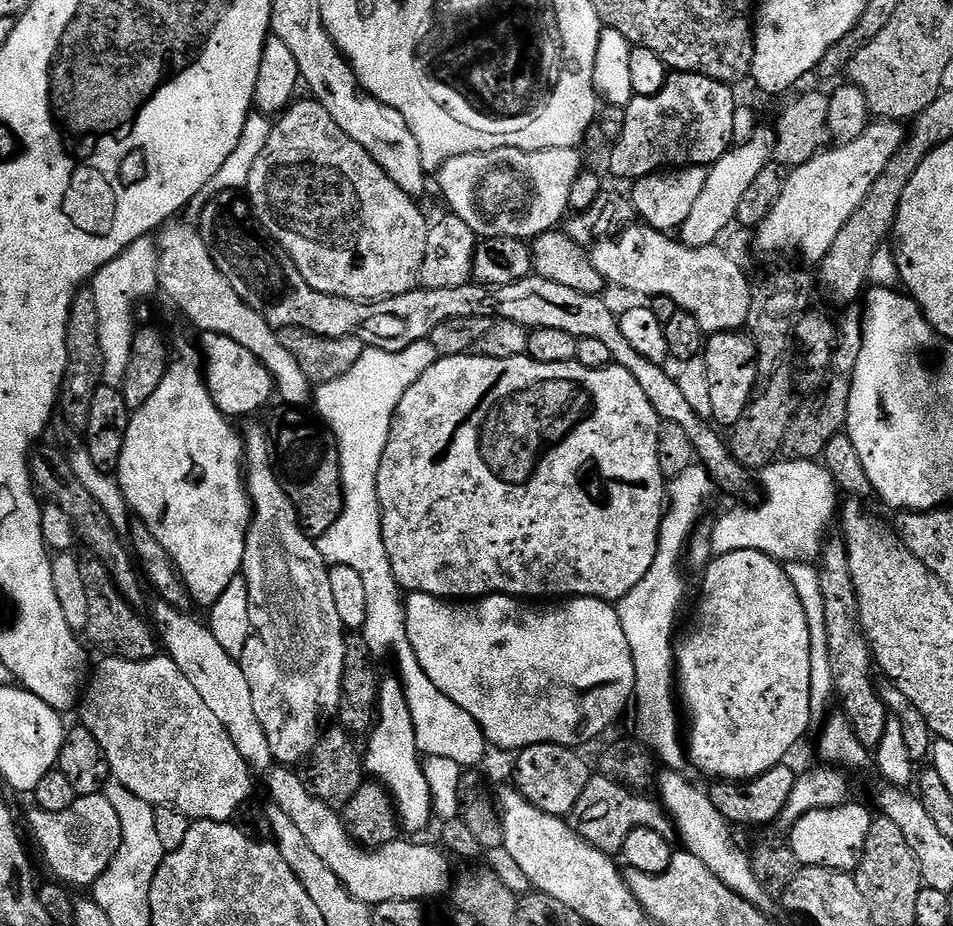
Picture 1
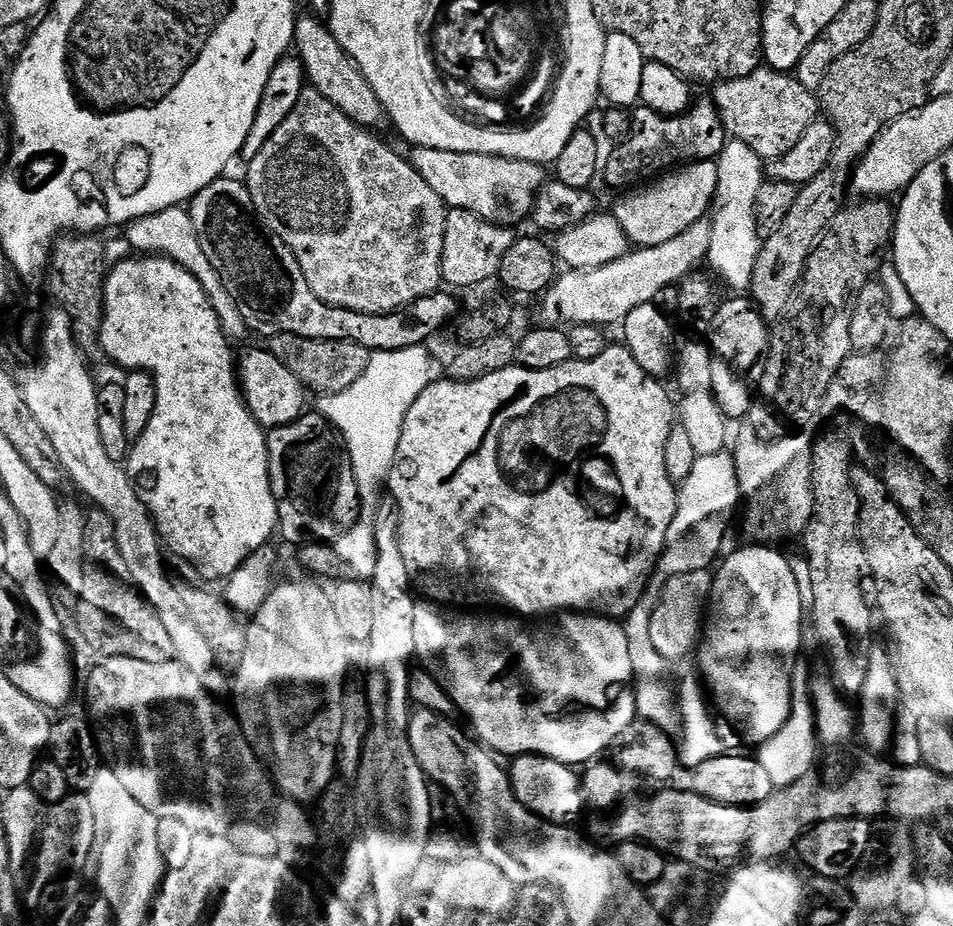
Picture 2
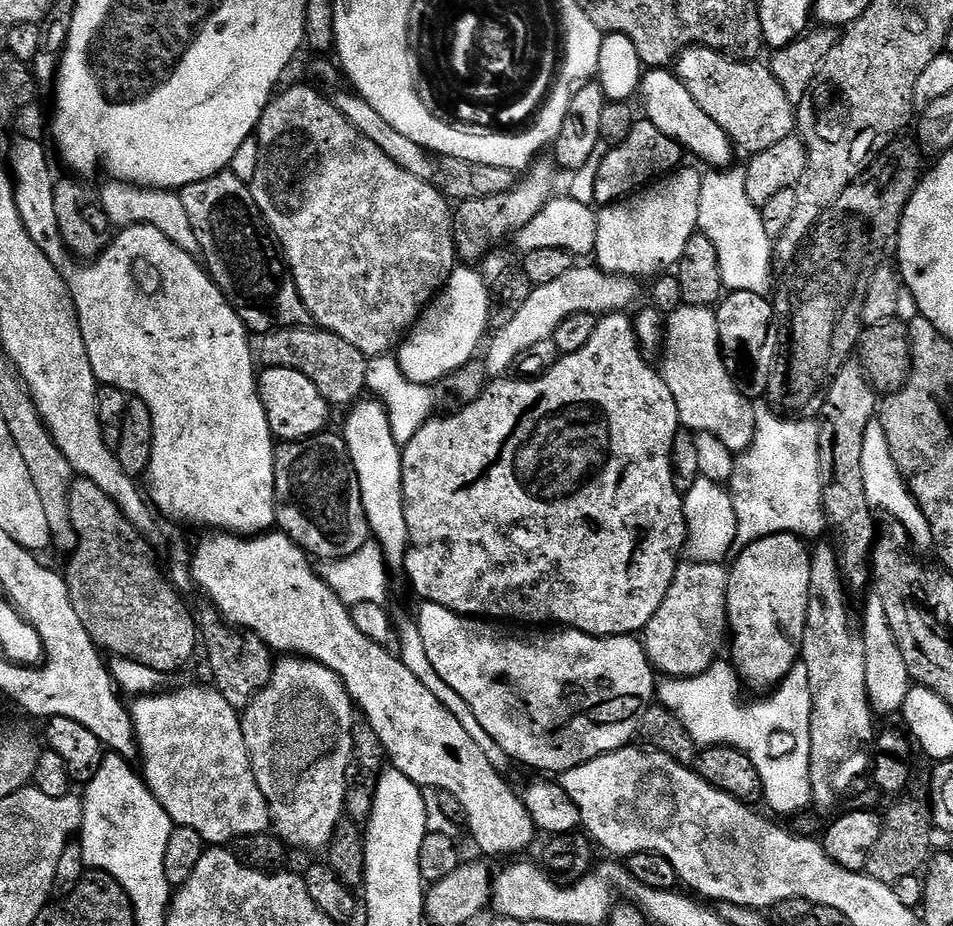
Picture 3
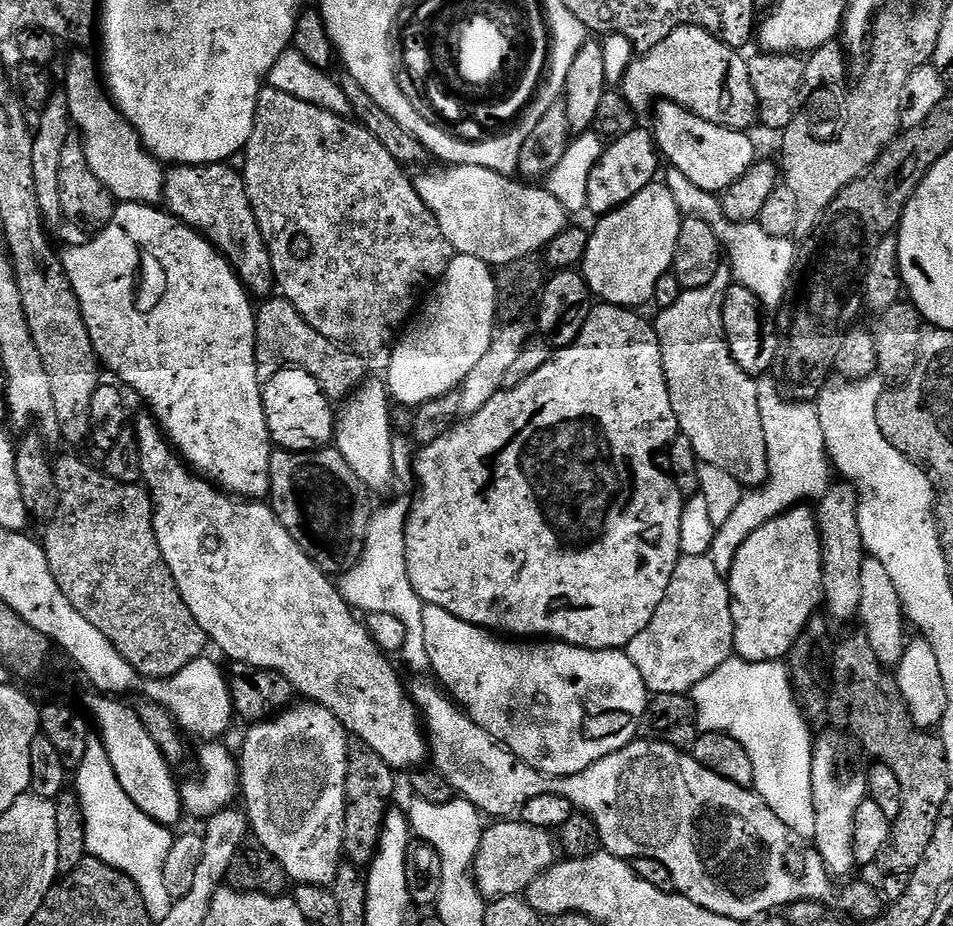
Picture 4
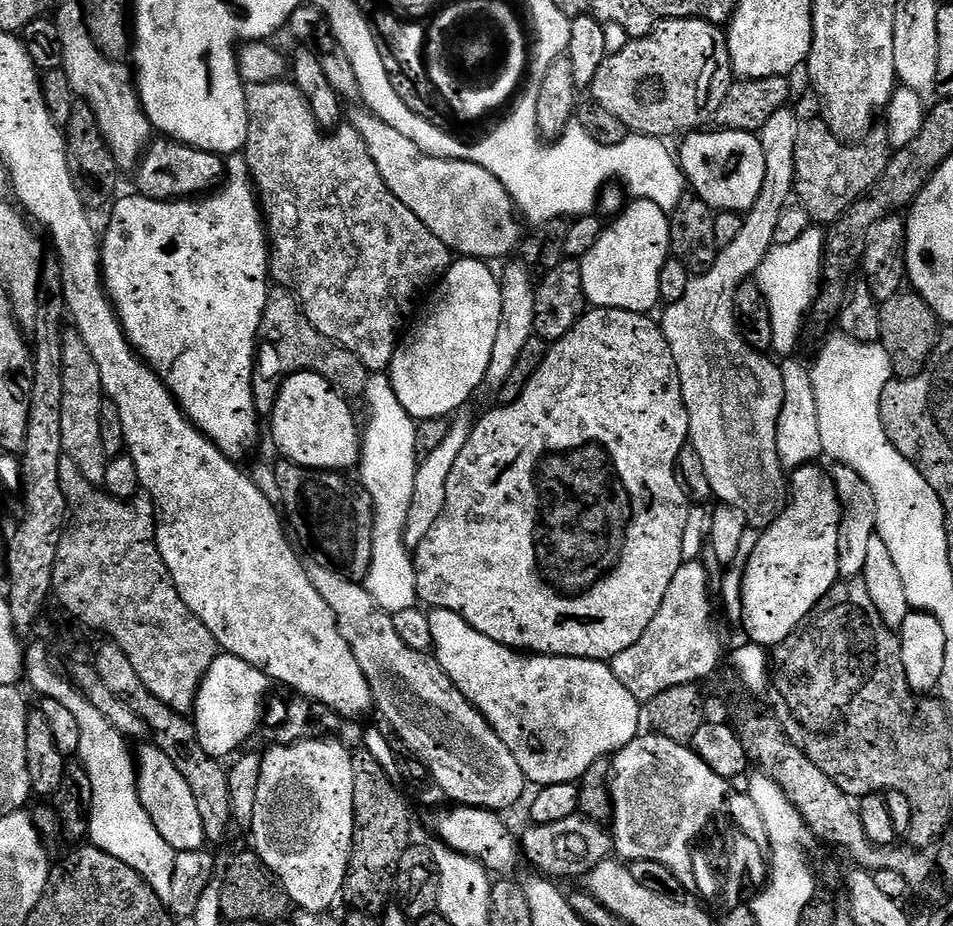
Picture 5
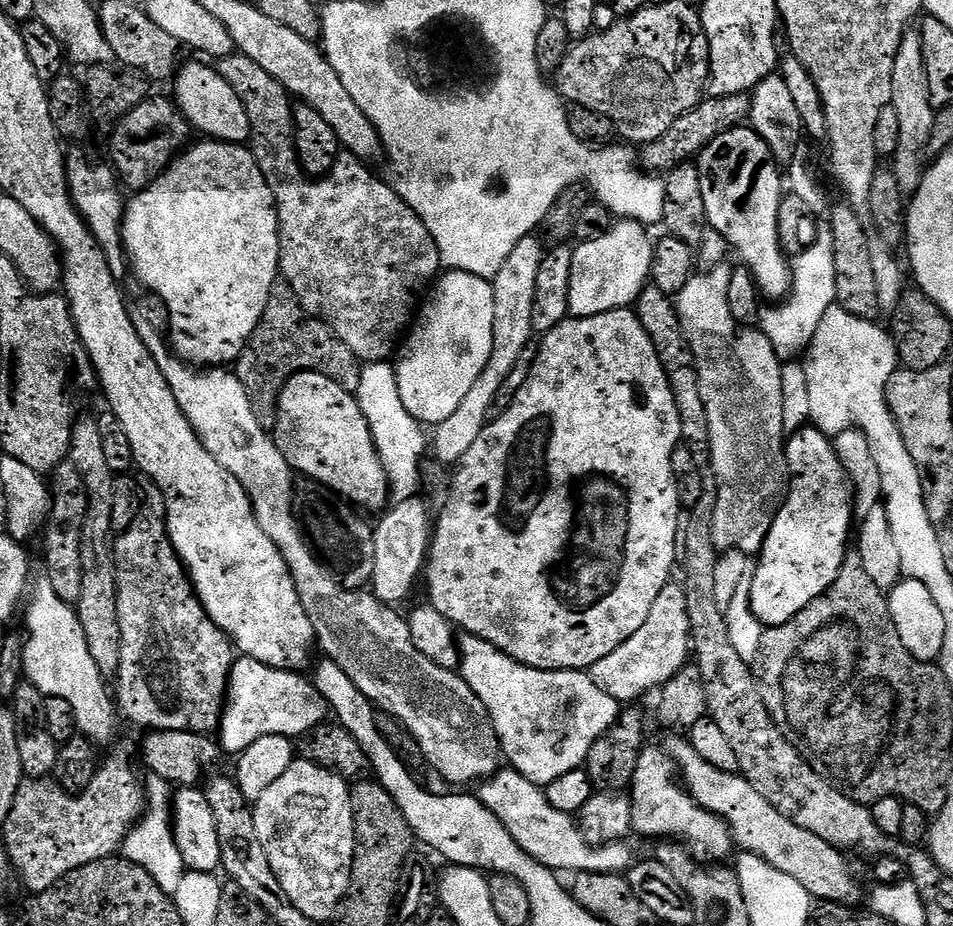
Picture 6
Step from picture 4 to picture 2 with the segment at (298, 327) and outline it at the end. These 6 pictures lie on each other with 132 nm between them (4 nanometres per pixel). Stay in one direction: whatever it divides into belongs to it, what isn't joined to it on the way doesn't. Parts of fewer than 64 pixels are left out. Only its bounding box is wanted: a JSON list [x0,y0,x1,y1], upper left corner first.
[267,332,372,396]

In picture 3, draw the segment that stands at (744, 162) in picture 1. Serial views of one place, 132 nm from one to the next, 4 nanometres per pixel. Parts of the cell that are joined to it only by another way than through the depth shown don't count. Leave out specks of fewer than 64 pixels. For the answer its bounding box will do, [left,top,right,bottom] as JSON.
[482,266,636,378]

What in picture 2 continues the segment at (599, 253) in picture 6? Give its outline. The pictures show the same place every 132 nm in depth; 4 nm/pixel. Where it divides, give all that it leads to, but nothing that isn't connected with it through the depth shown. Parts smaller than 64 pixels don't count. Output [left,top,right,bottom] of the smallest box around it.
[614,160,717,248]

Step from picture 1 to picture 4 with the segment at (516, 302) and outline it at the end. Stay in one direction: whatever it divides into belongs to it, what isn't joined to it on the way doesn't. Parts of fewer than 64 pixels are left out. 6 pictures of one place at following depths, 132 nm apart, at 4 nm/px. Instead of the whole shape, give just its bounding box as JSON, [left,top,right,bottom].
[163,162,273,298]

